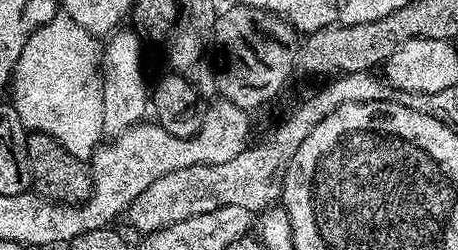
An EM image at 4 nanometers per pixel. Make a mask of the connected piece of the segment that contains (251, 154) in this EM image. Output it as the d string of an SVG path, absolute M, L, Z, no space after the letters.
M248 146L242 154L238 154L238 158L230 158L230 162L186 166L182 170L162 174L162 178L150 182L150 186L146 186L146 190L142 190L142 194L138 194L138 198L134 198L134 202L129 204L126 218L140 234L147 234L157 232L158 229L174 222L182 222L191 216L210 214L210 210L218 210L222 206L242 206L250 213L259 214L265 208L273 207L281 199L283 175L280 164L264 164L264 148Z

